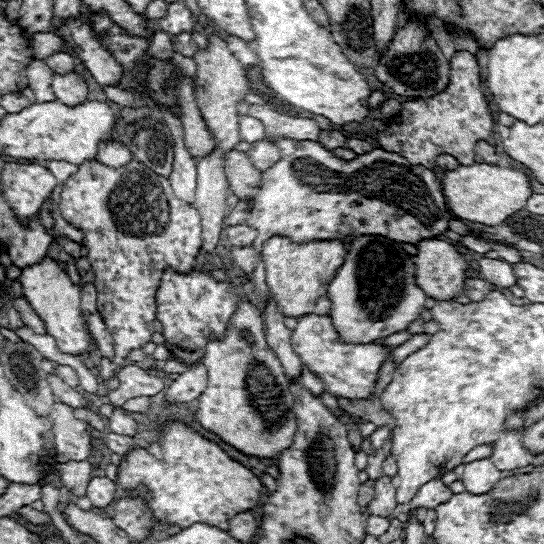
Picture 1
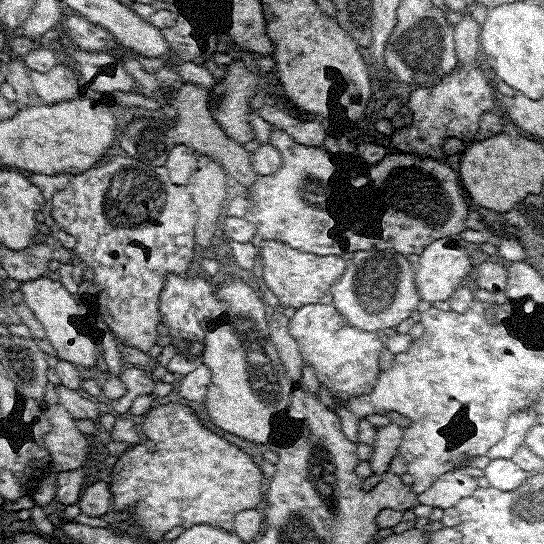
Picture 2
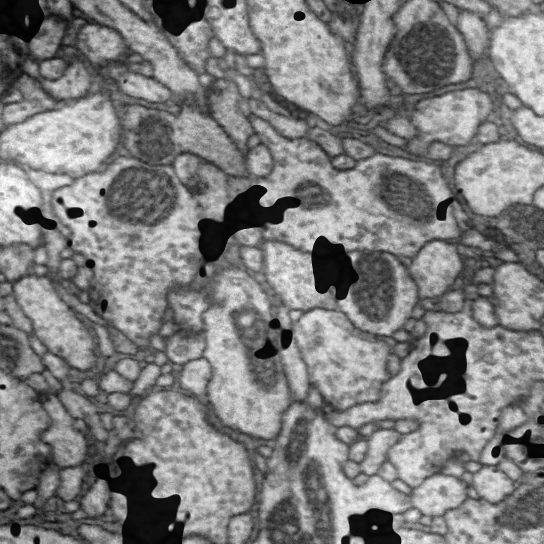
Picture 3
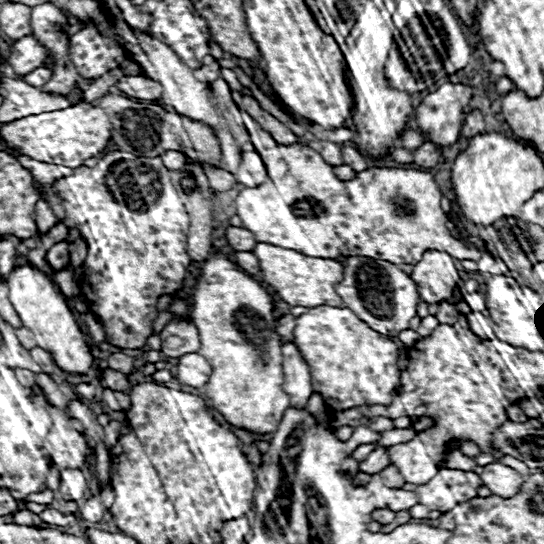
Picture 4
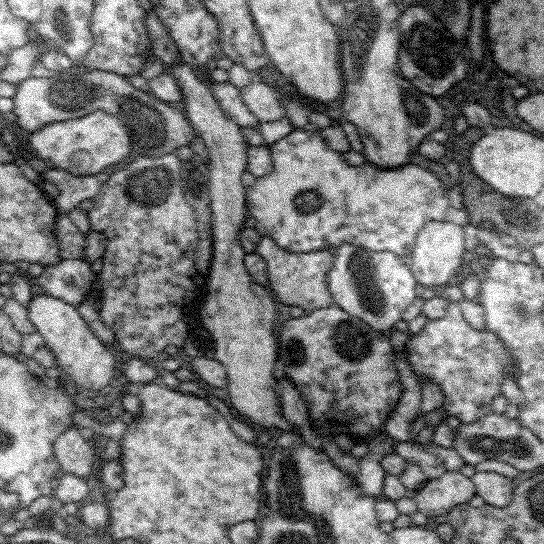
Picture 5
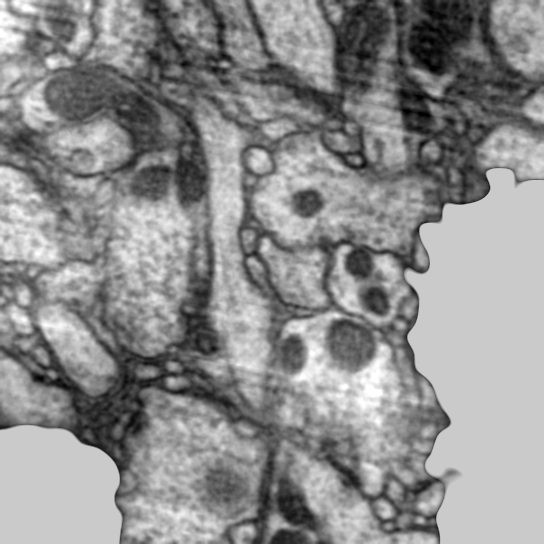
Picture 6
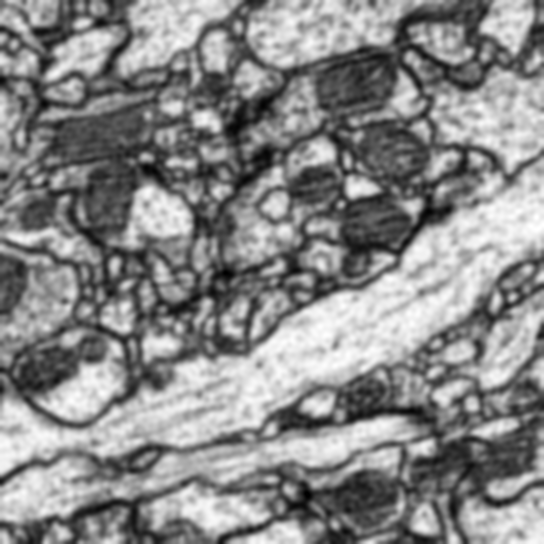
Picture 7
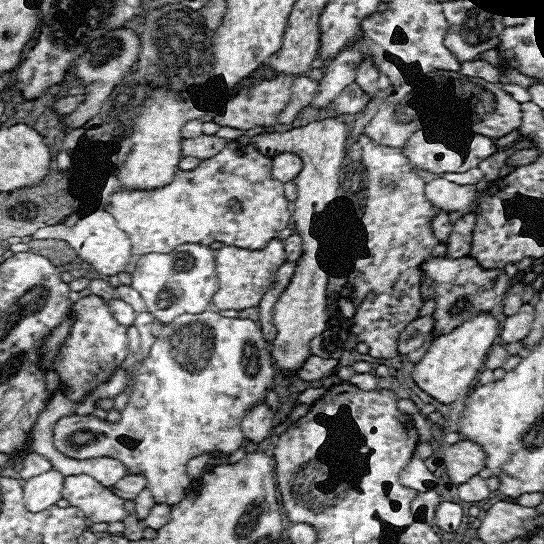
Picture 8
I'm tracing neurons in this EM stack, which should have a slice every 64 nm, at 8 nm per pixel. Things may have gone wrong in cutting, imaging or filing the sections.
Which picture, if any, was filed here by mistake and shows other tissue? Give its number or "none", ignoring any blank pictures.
7

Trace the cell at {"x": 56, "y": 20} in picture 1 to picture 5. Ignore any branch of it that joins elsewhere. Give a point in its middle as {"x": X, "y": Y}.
{"x": 18, "y": 69}

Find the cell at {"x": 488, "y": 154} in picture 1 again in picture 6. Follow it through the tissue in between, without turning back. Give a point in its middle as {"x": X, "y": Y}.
{"x": 468, "y": 108}

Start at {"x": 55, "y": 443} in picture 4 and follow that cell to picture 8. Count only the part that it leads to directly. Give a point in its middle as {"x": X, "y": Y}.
{"x": 462, "y": 461}

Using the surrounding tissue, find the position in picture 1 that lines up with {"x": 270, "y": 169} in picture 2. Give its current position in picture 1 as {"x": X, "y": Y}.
{"x": 265, "y": 164}

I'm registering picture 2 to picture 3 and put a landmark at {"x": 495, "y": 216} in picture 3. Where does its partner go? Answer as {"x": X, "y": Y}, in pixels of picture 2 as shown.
{"x": 508, "y": 207}

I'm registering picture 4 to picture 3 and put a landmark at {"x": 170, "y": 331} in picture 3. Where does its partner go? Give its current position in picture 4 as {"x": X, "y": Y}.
{"x": 159, "y": 326}

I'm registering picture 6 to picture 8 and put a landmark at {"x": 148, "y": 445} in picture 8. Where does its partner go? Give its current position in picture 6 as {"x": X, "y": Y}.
{"x": 393, "y": 440}

